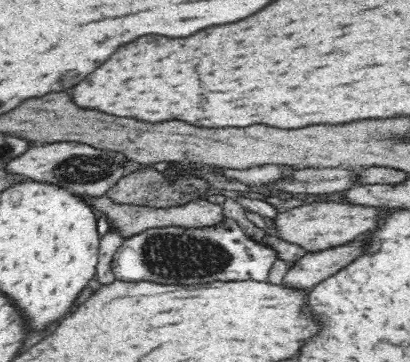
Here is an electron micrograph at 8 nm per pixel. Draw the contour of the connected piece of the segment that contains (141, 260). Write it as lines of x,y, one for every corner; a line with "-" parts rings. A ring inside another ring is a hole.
224,216
219,225
182,228
178,225
151,227
125,238
111,261
115,279
119,281
150,281
161,285
197,285
212,281
268,281
277,252
248,237
236,220

